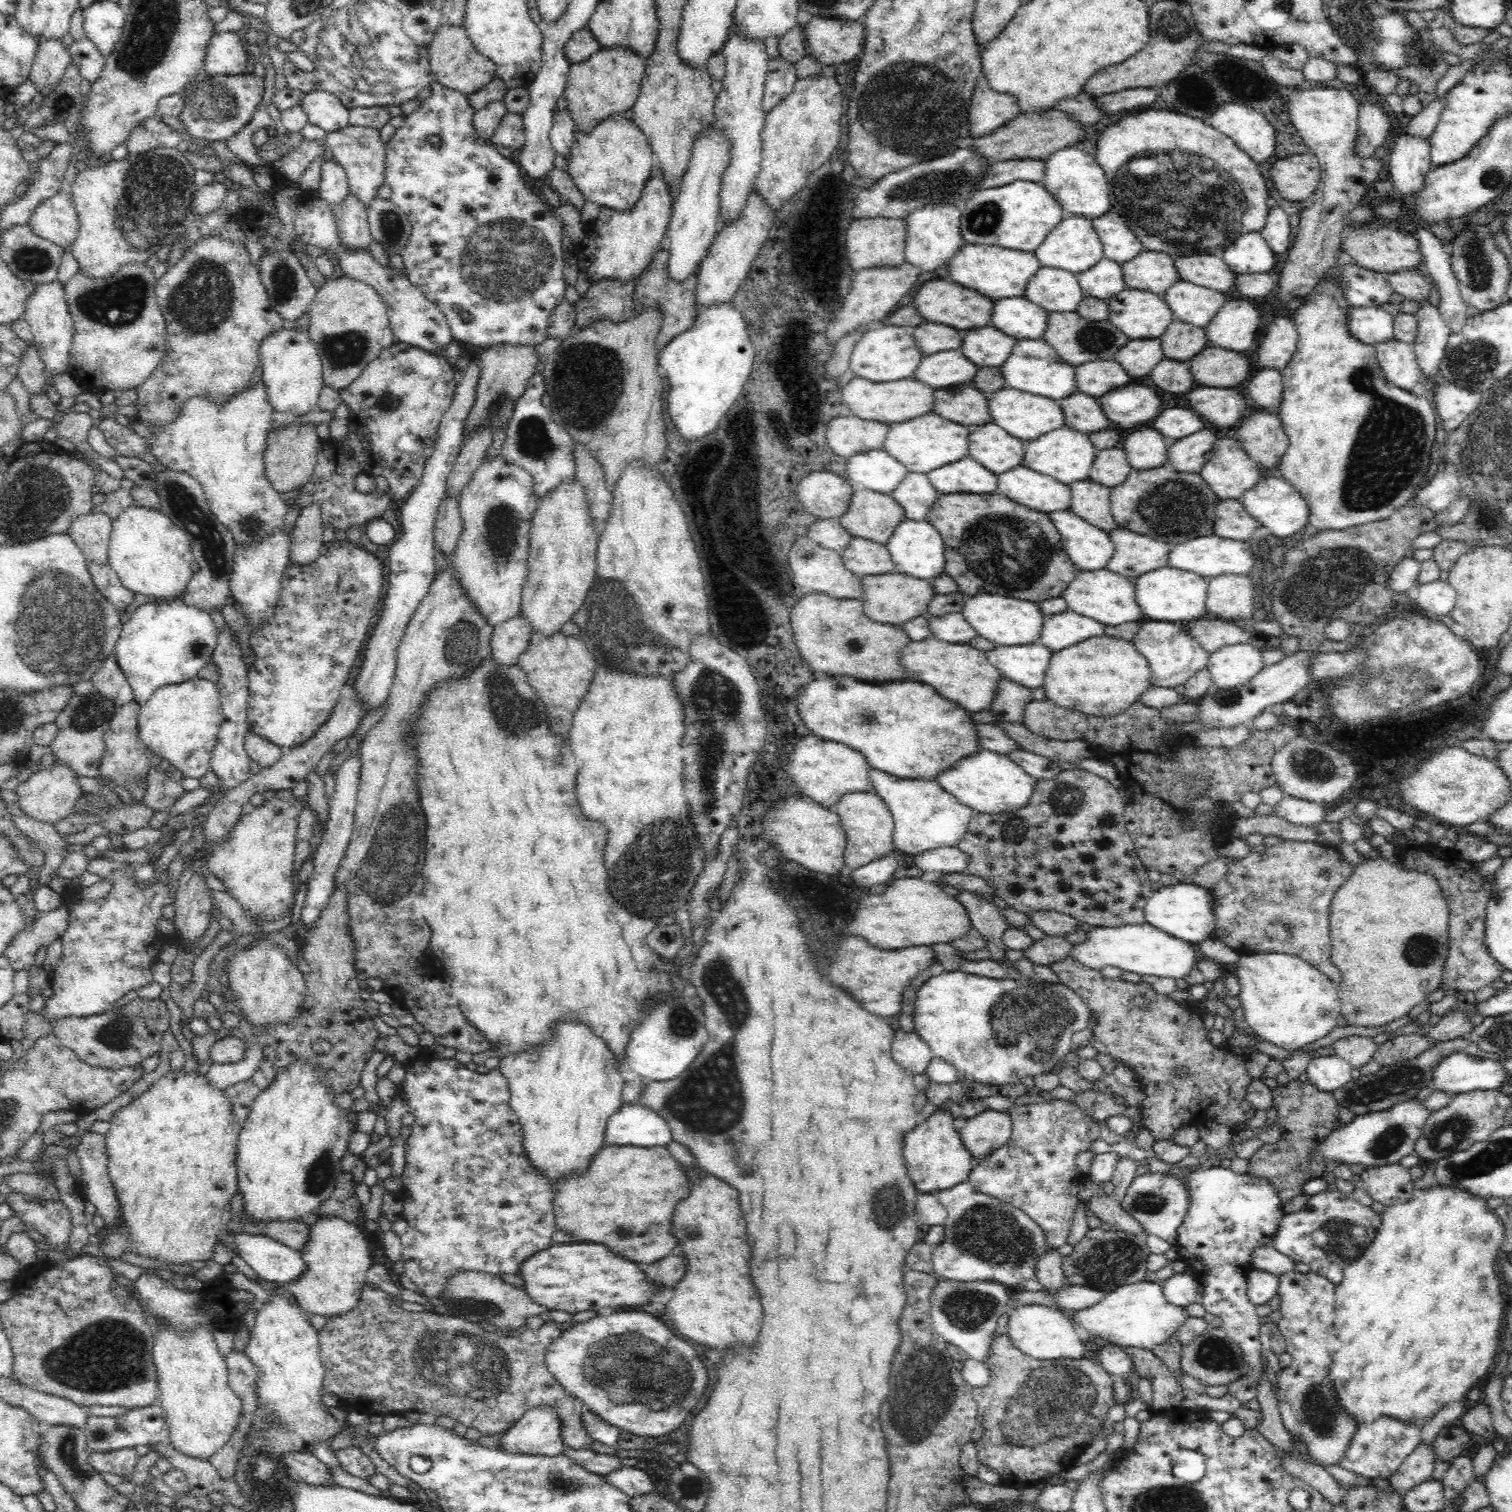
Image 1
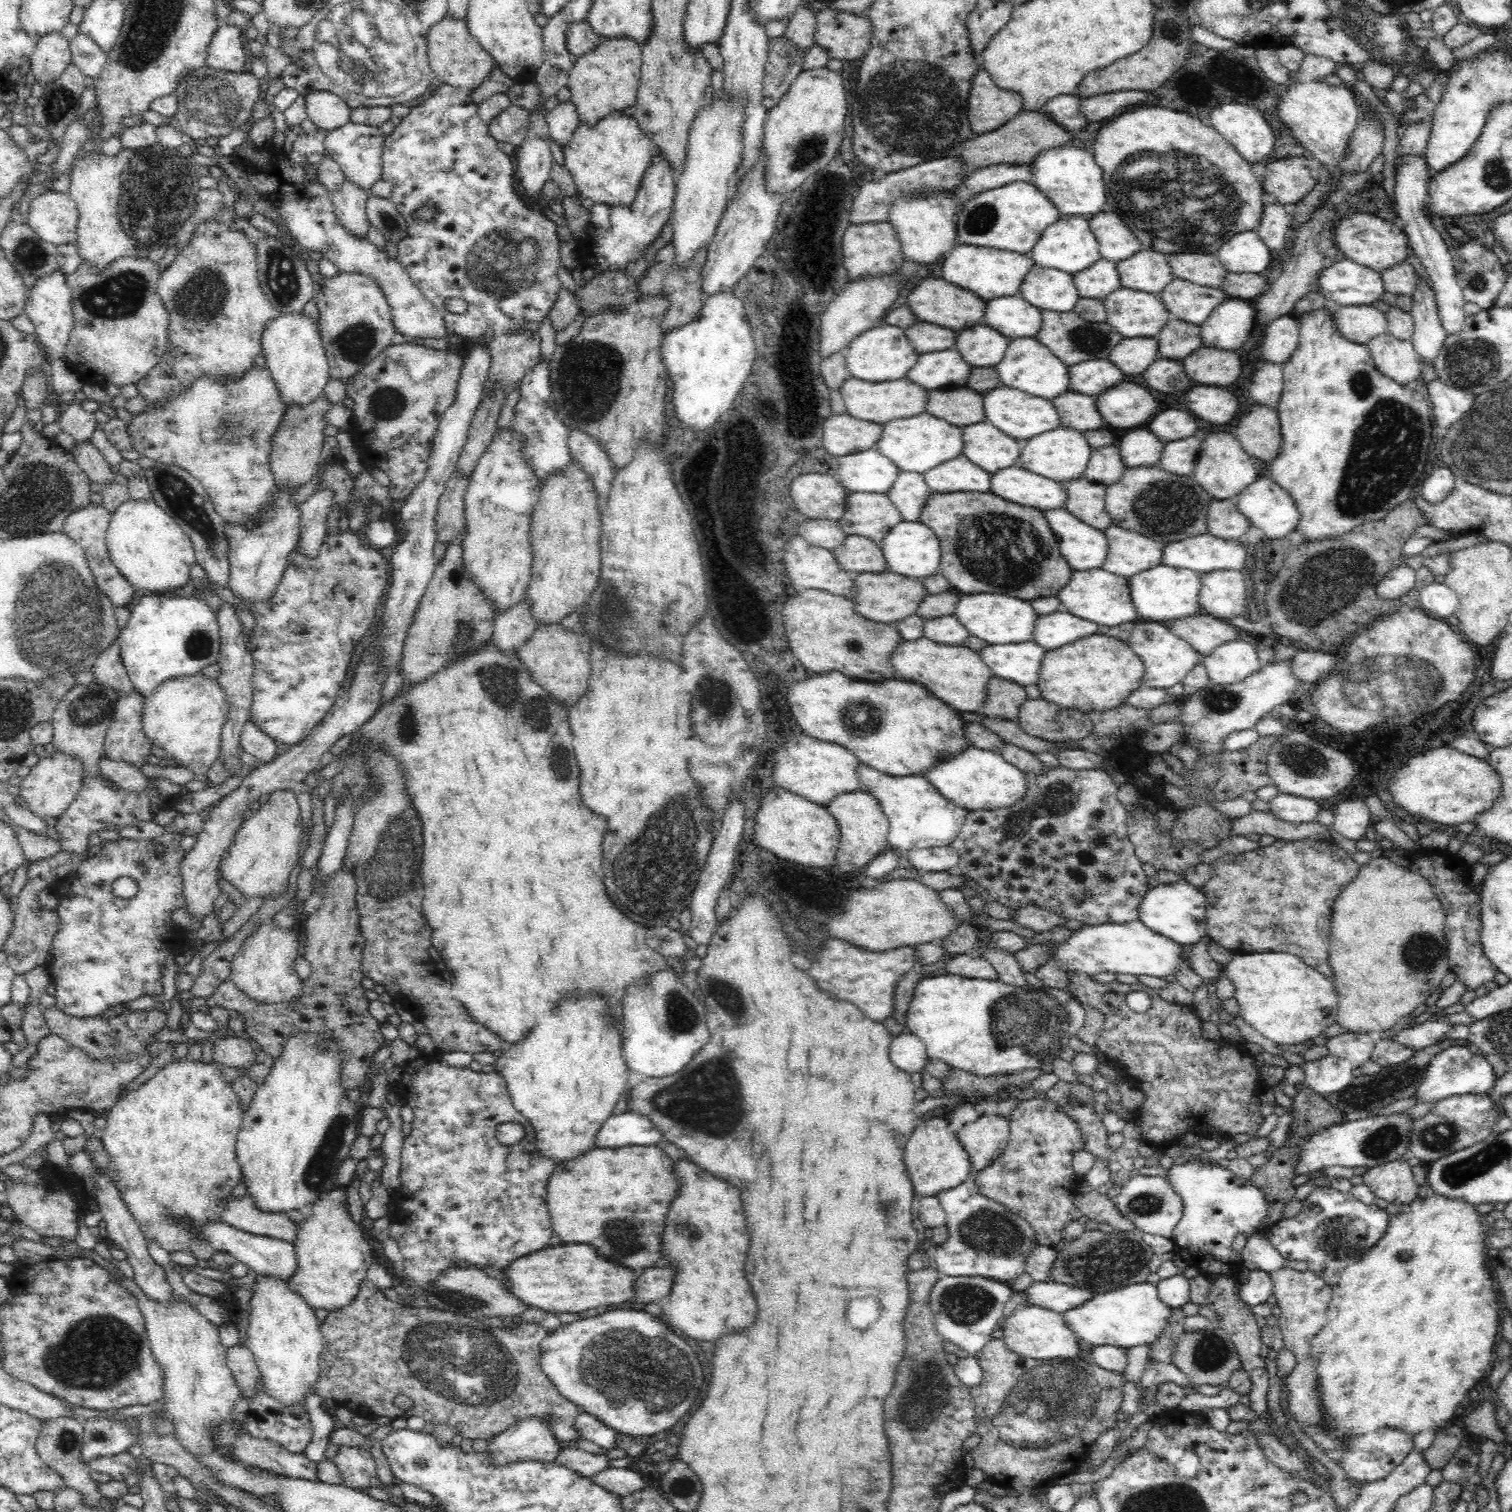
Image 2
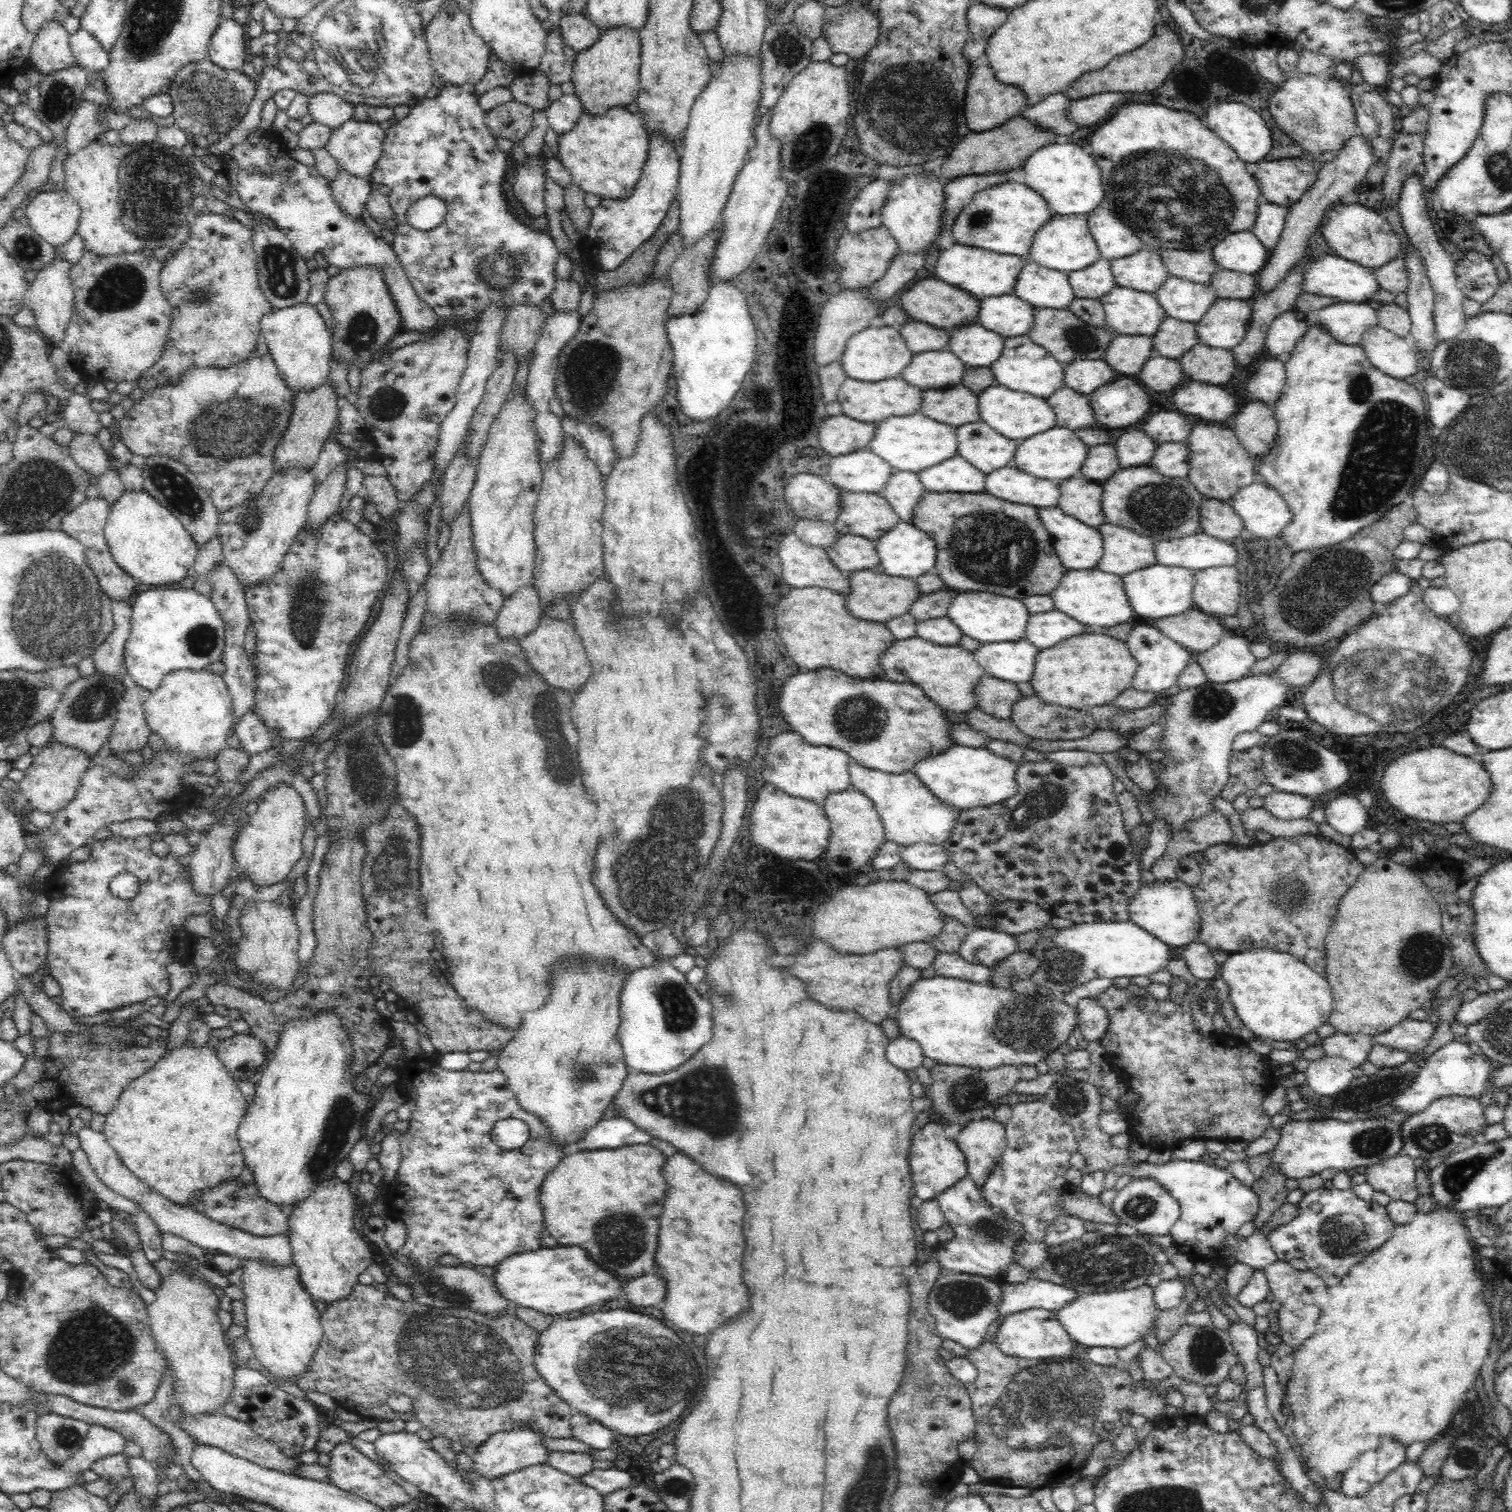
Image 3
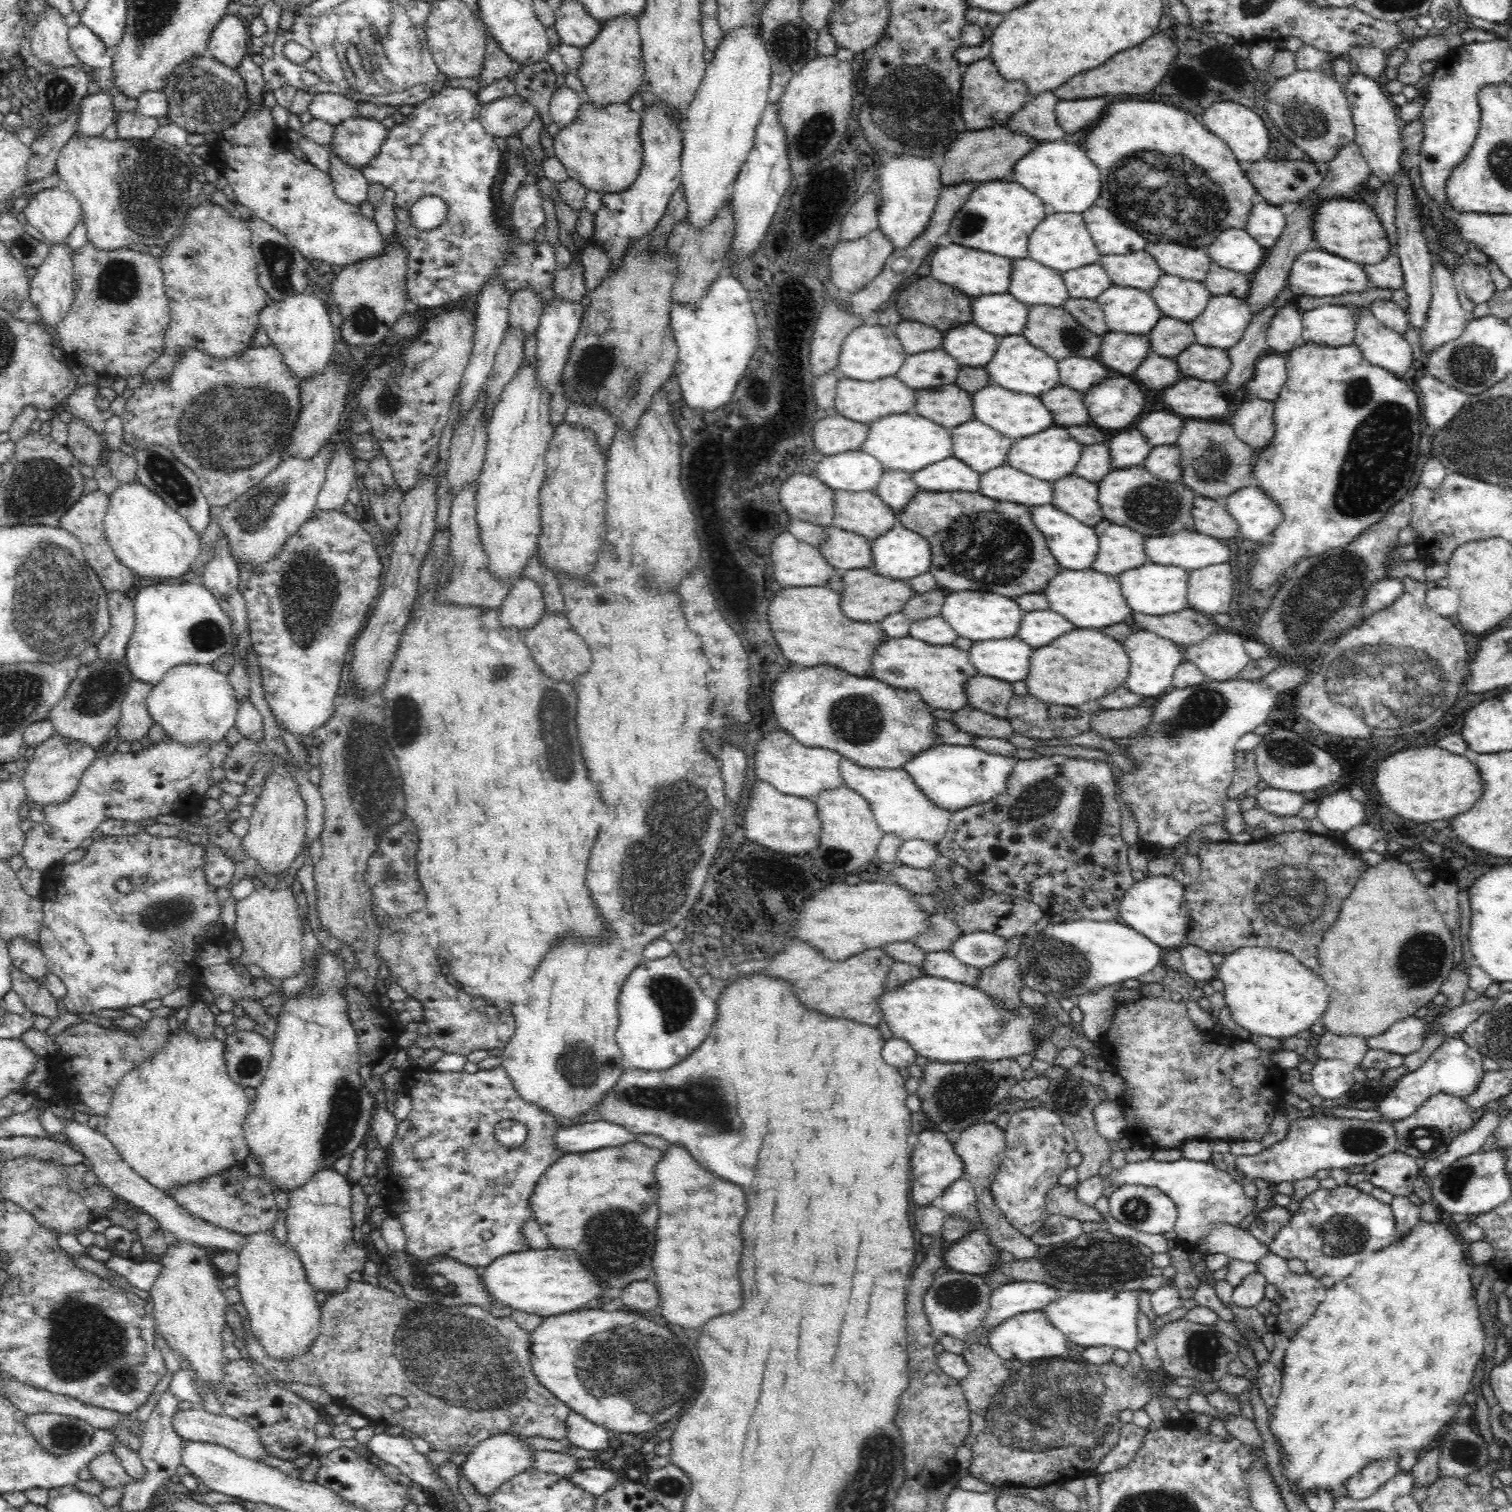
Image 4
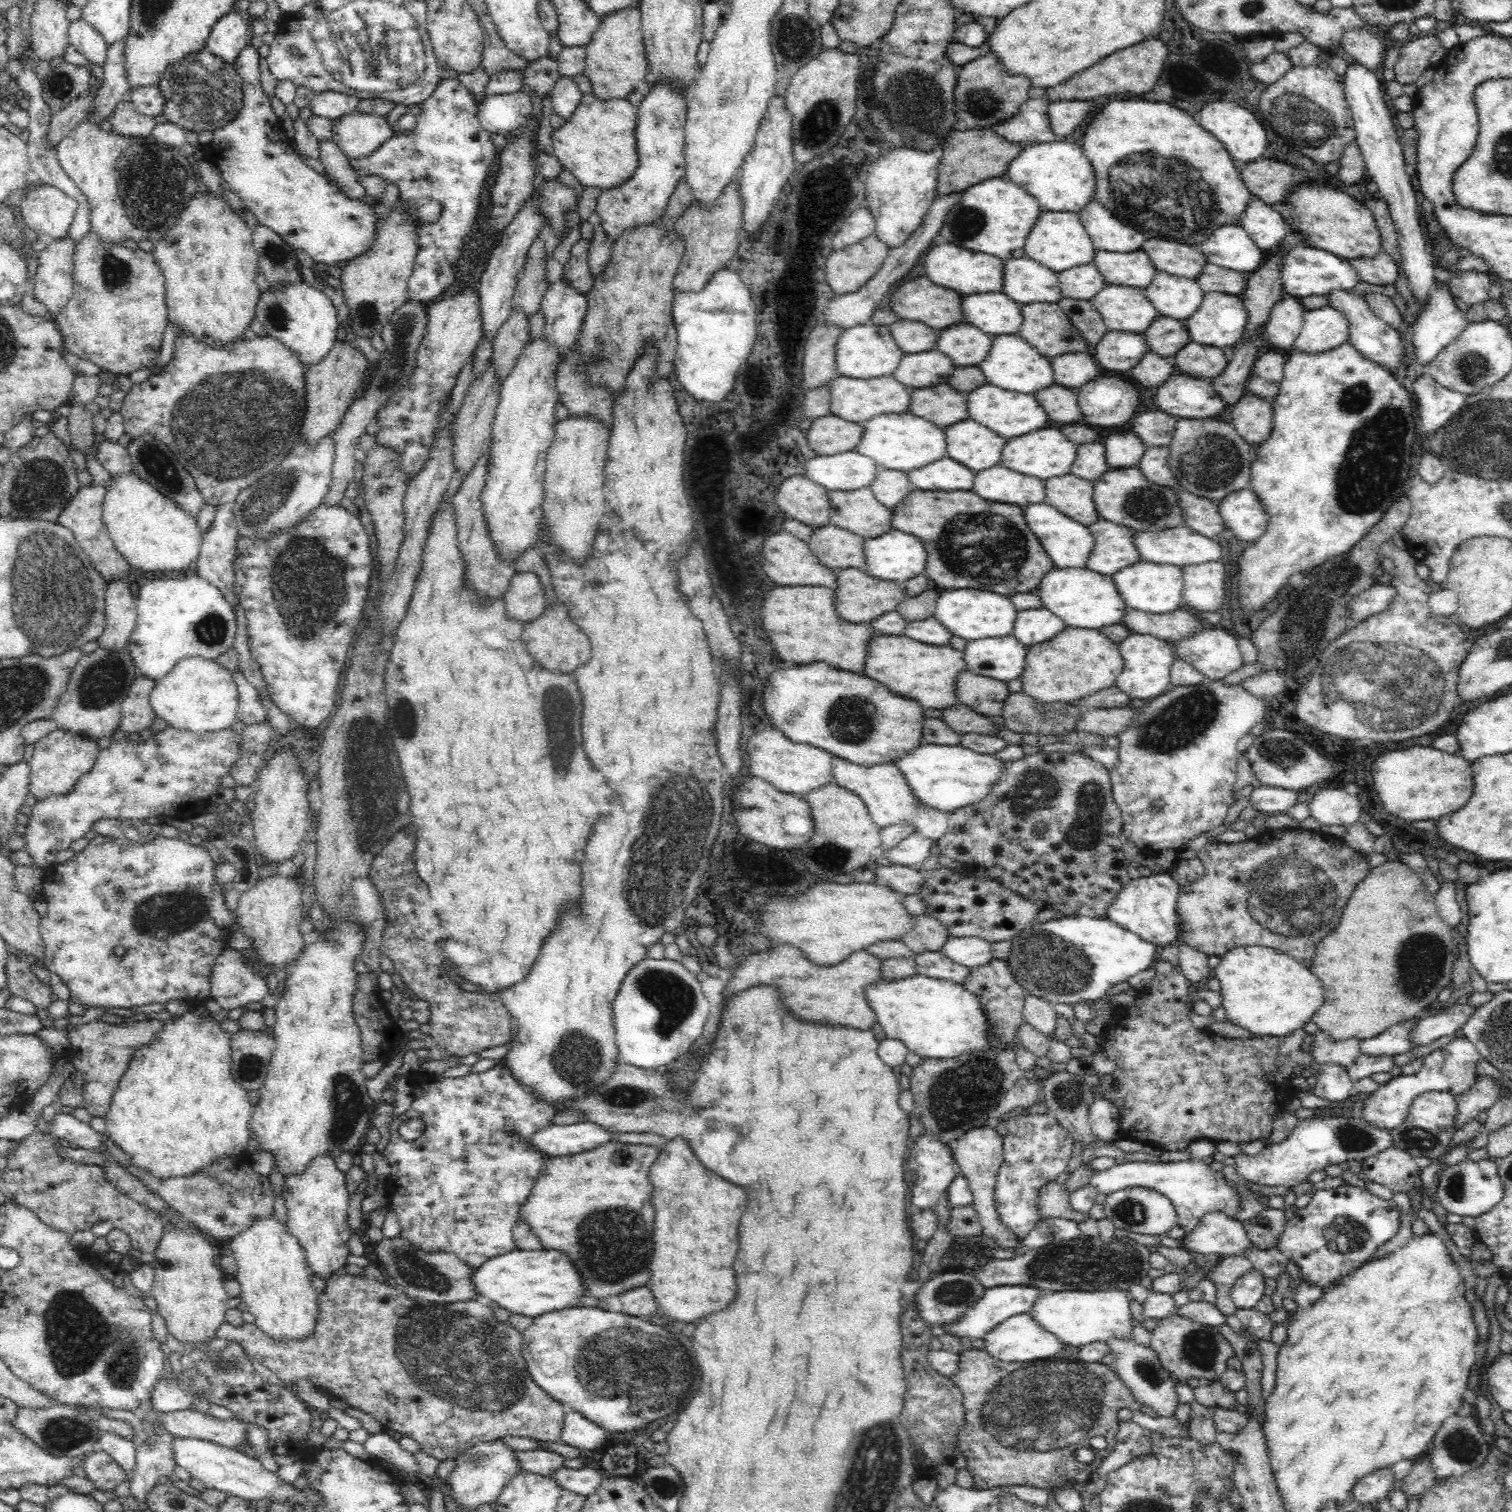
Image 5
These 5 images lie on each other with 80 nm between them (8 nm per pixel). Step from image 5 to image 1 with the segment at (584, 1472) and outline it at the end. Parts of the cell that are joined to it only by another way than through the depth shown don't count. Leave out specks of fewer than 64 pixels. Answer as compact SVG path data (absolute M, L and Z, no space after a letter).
M622 1466L605 1475L605 1479L630 1498L655 1491L652 1479L640 1466Z

